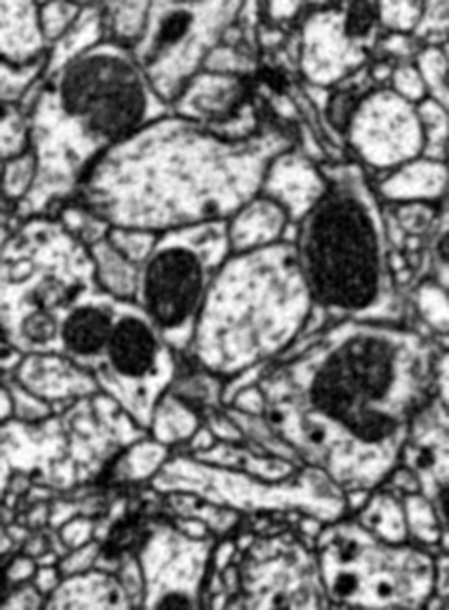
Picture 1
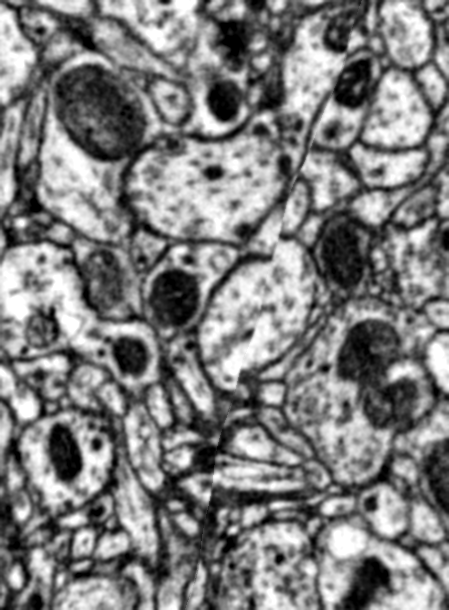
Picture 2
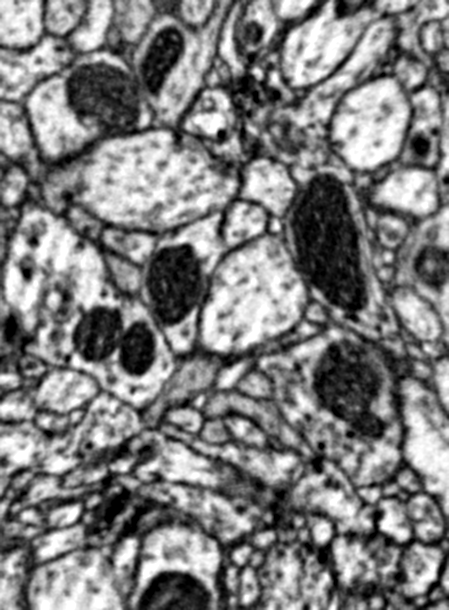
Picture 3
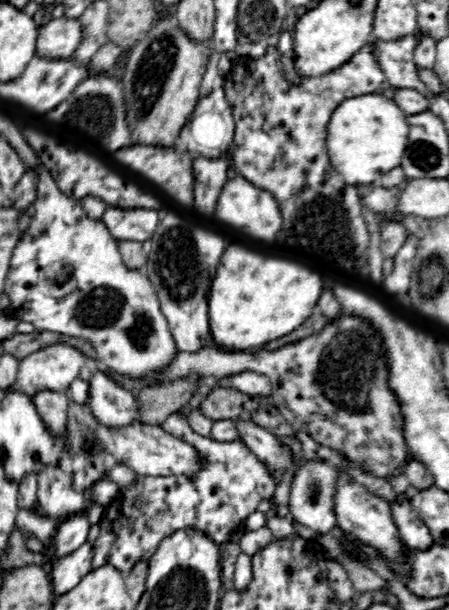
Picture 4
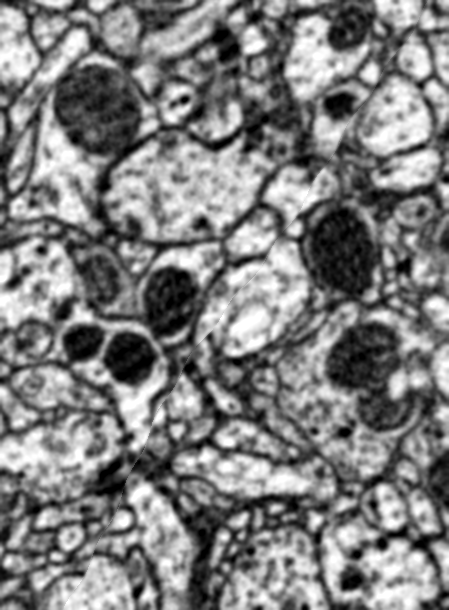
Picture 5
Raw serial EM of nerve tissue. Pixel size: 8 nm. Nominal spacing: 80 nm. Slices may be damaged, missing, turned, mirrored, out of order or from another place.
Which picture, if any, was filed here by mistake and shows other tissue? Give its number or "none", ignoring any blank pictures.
none

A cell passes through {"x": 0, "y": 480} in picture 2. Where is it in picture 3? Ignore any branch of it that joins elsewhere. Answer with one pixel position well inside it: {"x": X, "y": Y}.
{"x": 12, "y": 409}

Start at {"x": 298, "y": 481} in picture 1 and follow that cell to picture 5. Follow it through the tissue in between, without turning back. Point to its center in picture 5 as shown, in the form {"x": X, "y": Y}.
{"x": 243, "y": 477}

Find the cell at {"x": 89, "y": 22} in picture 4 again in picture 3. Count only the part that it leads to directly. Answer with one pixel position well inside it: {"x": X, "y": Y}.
{"x": 92, "y": 35}

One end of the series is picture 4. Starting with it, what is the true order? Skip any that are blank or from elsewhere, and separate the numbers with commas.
4, 3, 1, 5, 2

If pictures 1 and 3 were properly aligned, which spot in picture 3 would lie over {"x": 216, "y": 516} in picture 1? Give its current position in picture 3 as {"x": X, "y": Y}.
{"x": 225, "y": 512}

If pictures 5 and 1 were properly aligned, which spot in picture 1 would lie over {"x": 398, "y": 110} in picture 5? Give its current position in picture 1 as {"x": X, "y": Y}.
{"x": 393, "y": 124}

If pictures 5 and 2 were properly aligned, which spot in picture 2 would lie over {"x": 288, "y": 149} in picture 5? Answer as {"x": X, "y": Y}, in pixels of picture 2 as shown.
{"x": 298, "y": 149}

